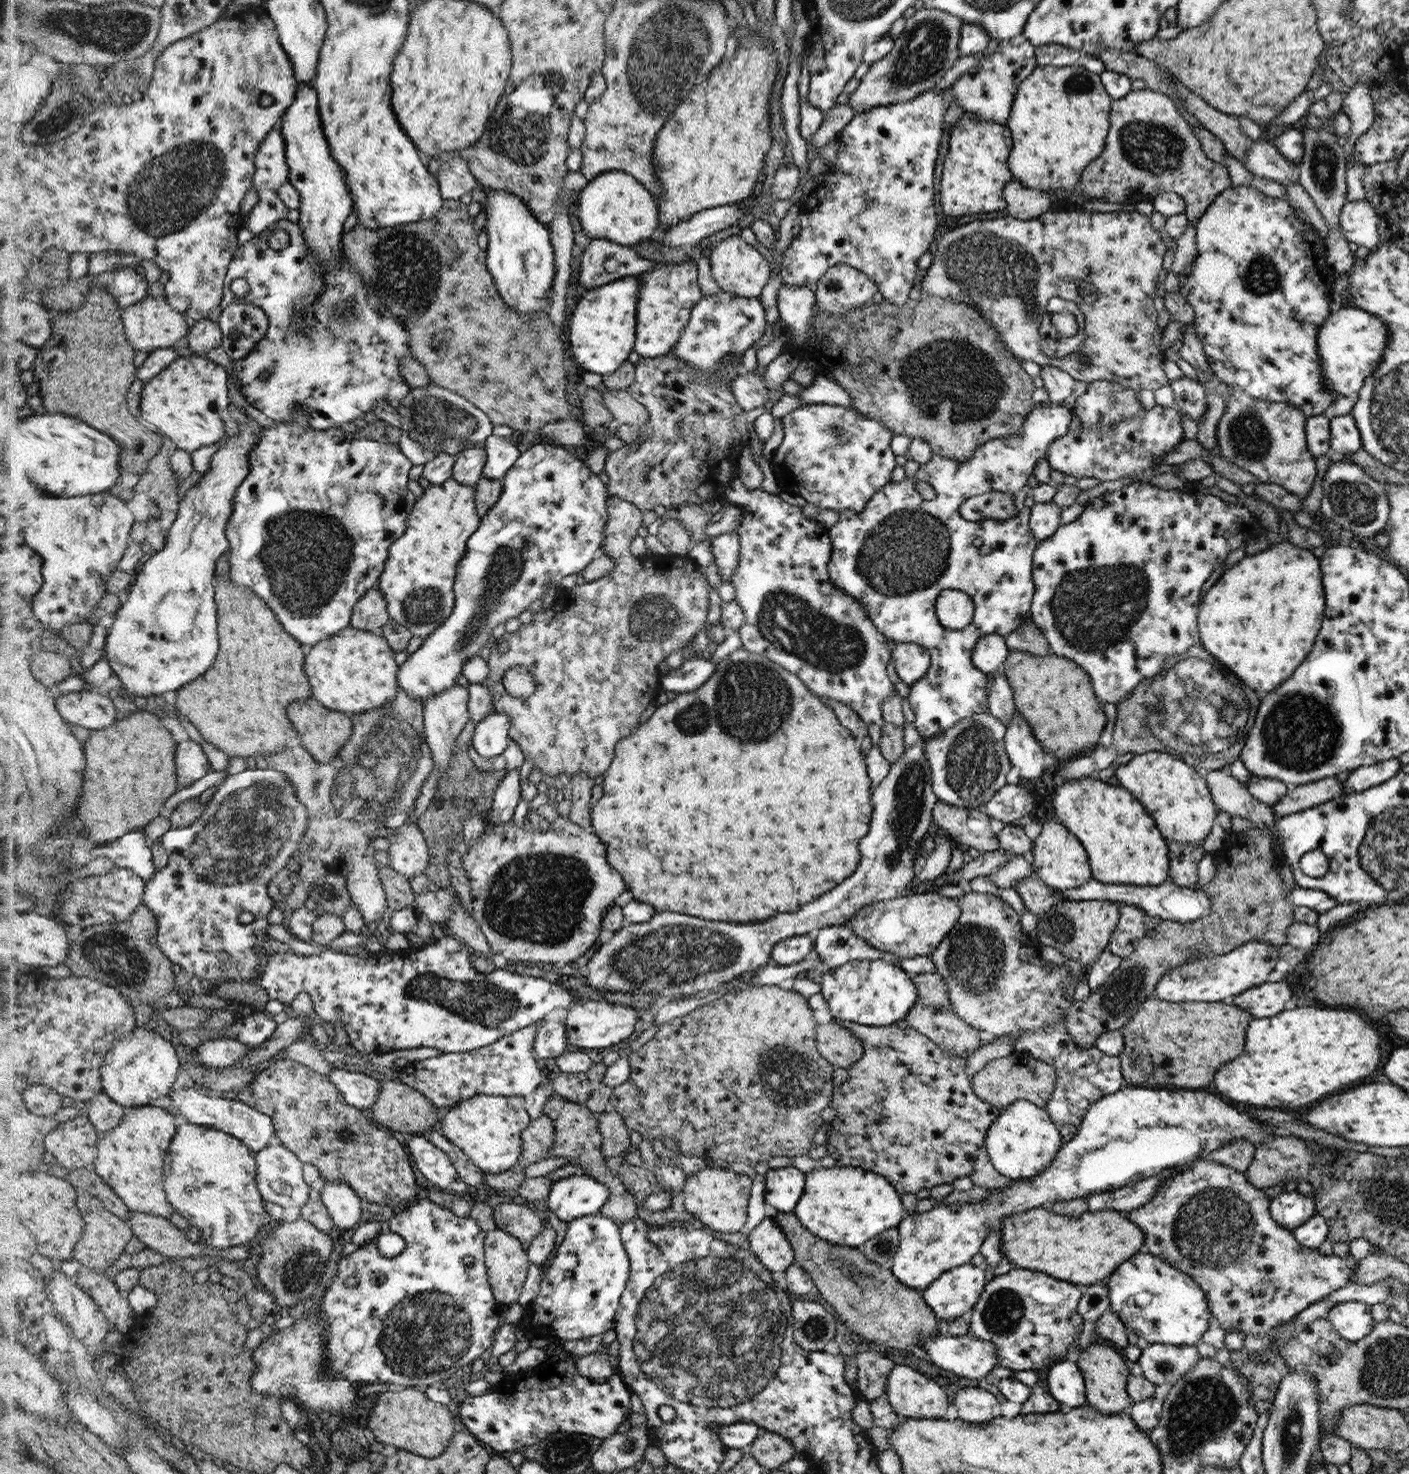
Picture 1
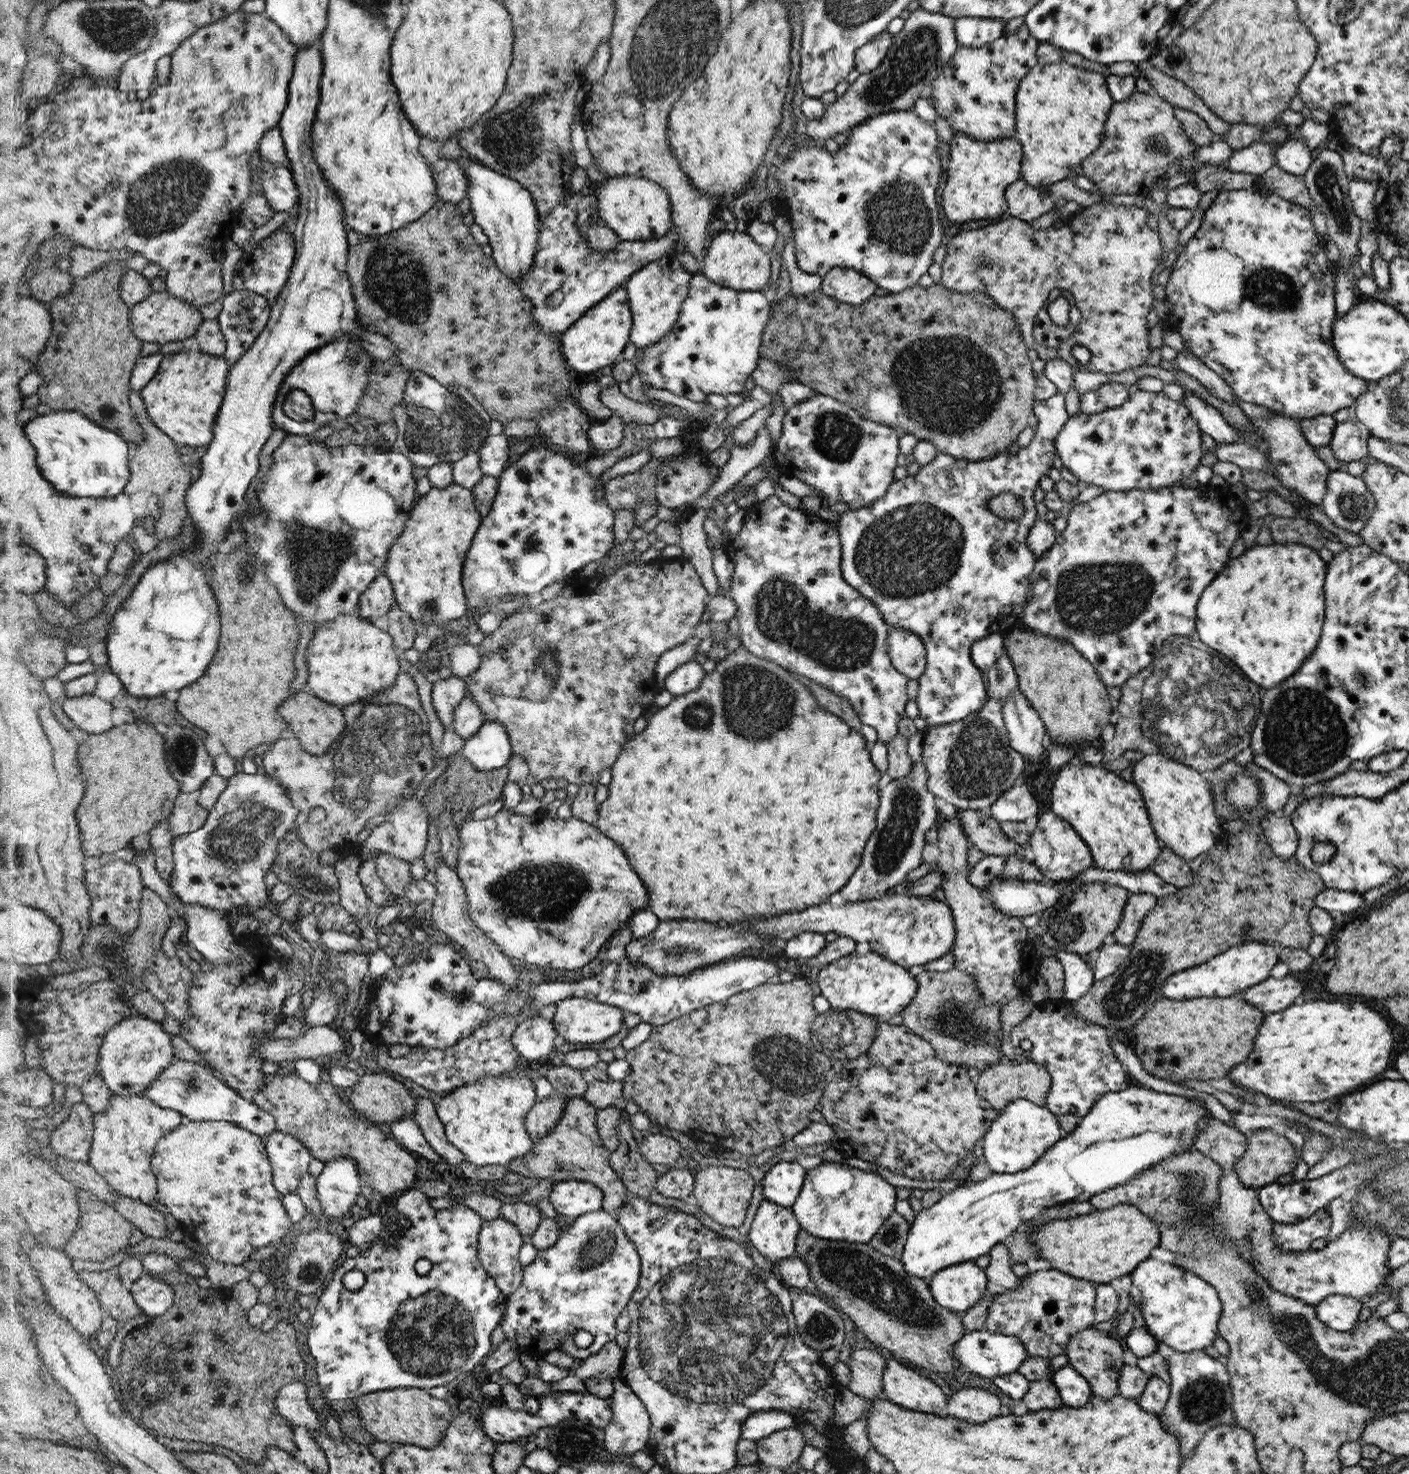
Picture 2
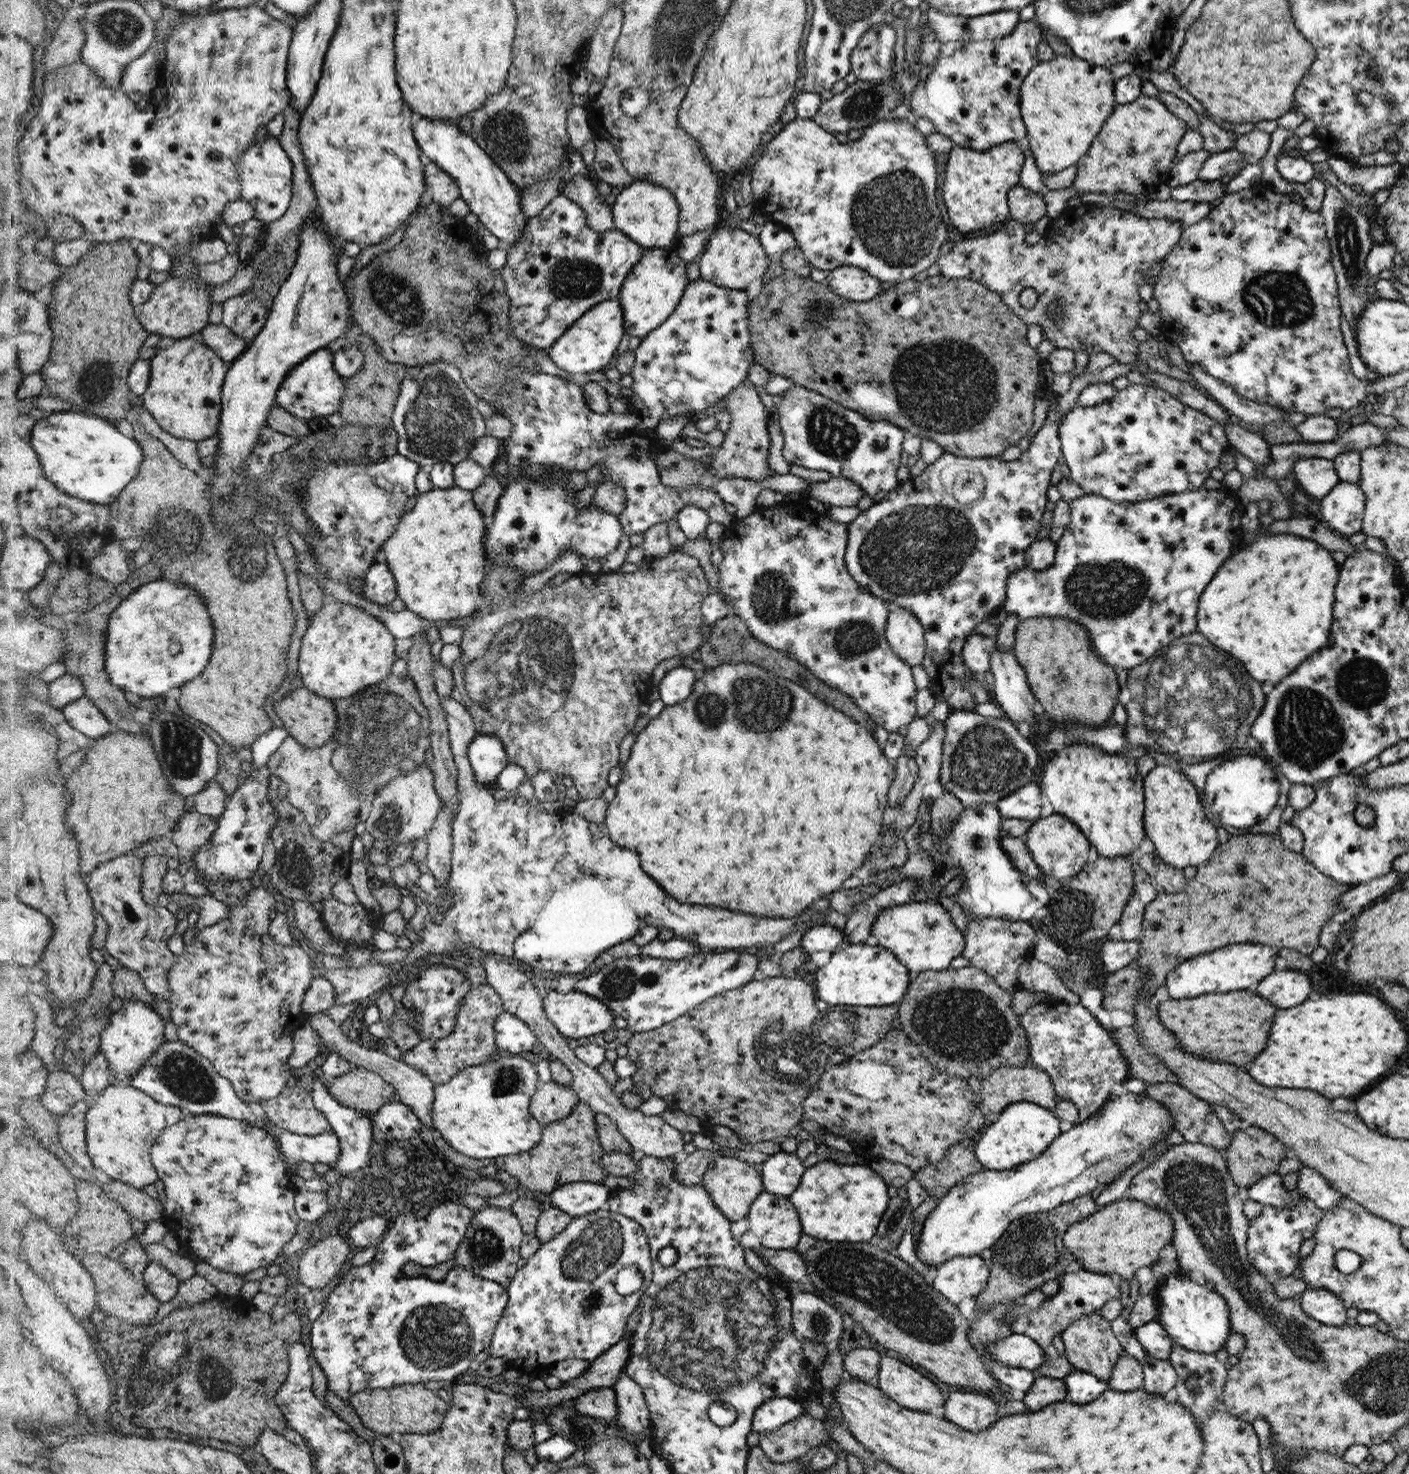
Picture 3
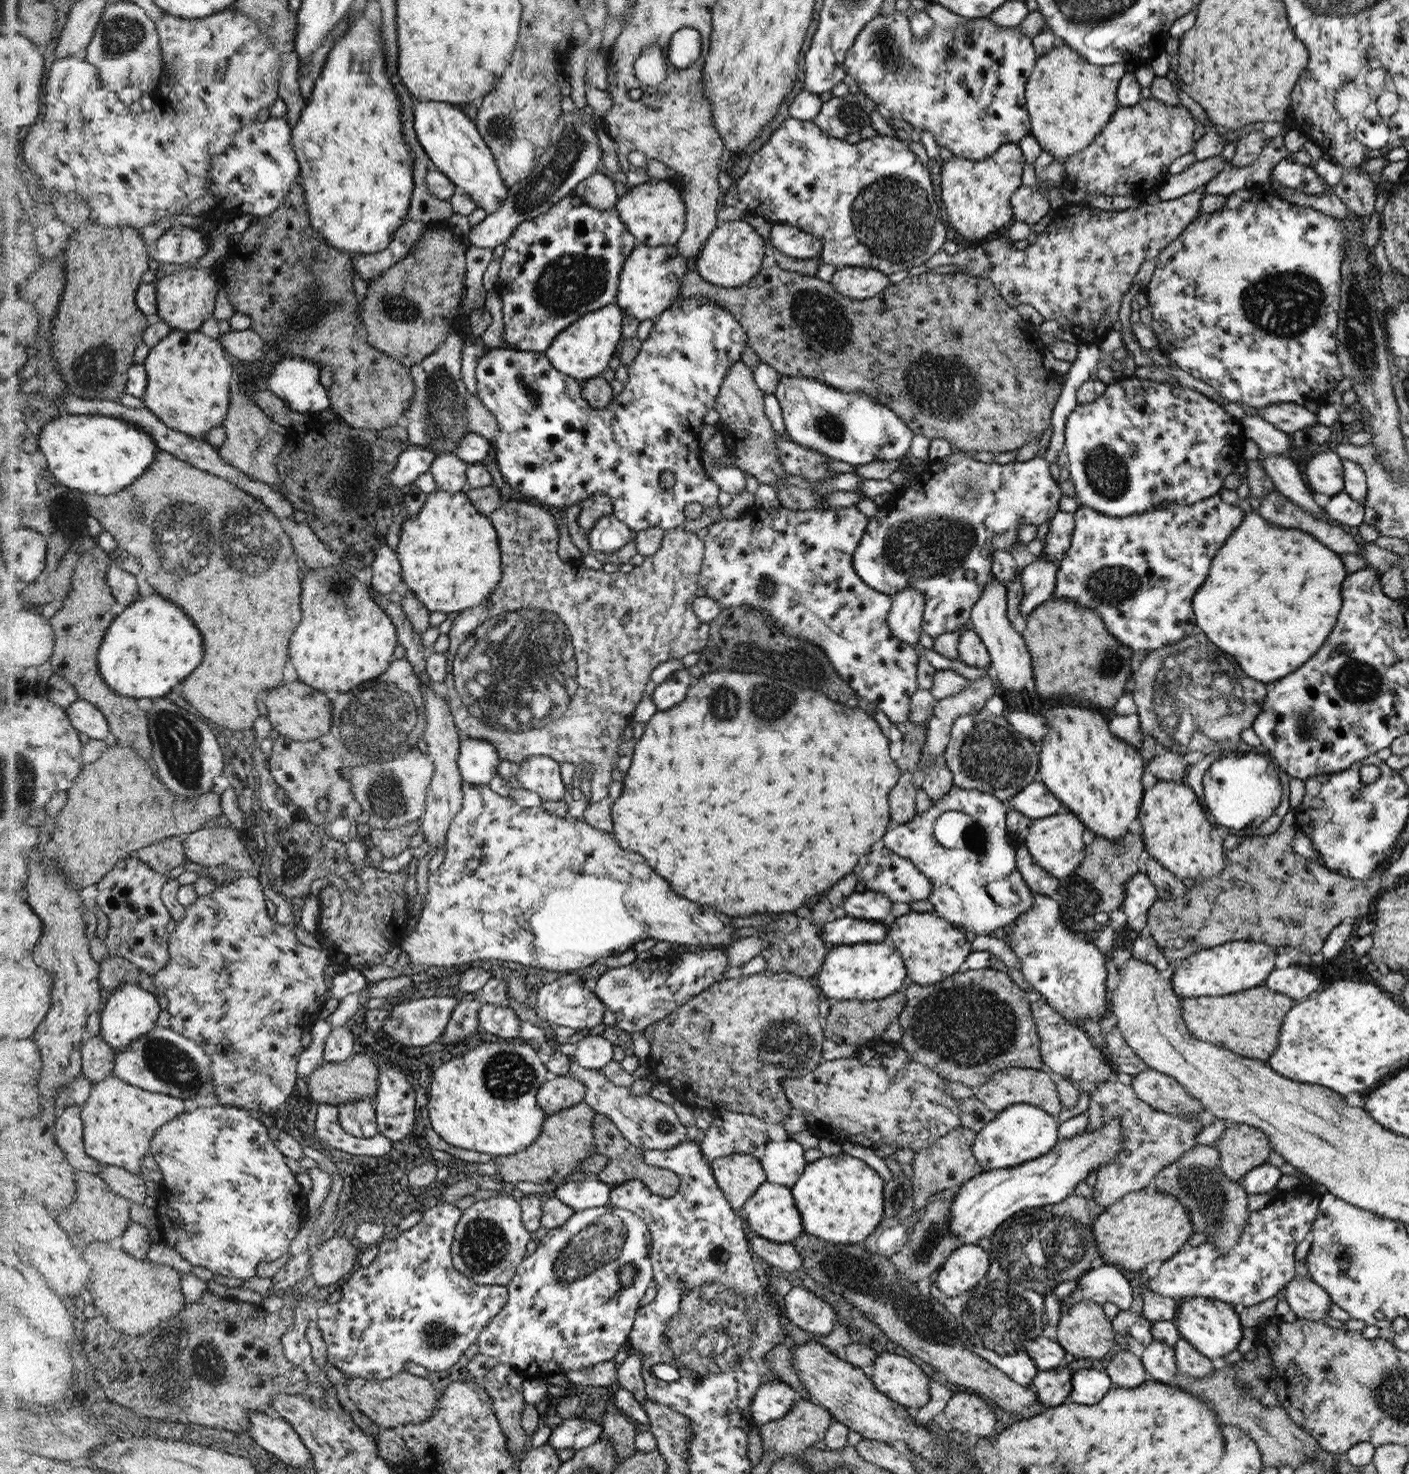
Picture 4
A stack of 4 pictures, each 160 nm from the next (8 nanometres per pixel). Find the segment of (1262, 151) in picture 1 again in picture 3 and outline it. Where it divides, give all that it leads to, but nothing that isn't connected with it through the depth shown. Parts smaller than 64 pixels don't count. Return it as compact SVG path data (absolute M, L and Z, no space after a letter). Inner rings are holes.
M1236 149L1212 153L1198 172L1198 180L1213 182L1228 173L1234 174L1244 167L1244 159L1246 156Z

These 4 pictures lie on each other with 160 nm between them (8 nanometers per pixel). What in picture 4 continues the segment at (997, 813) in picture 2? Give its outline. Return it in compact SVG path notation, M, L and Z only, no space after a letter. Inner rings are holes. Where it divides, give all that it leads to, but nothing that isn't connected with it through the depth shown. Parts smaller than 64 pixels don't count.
M1034 782L1026 786L1008 803L1011 808L1033 820L1052 816L1062 808L1061 799L1058 799L1053 791L1042 782Z

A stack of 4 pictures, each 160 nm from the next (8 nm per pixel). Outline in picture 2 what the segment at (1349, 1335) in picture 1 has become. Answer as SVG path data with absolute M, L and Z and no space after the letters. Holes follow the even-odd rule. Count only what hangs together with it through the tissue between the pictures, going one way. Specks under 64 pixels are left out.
M1338 1294L1326 1297L1315 1306L1318 1320L1340 1332L1357 1326L1361 1308L1362 1300Z

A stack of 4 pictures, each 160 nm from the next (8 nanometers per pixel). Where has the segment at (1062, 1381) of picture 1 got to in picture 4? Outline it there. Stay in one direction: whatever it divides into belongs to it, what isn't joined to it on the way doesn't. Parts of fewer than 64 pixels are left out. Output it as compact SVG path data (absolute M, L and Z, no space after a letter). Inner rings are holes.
M1087 1368L1073 1371L1071 1392L1067 1402L1093 1405L1101 1402L1114 1386L1106 1370Z

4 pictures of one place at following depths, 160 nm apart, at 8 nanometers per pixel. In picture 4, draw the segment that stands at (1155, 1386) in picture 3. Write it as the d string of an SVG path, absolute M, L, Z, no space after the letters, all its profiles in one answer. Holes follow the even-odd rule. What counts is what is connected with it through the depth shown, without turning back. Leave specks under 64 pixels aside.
M1154 1338L1139 1354L1144 1370L1155 1381L1169 1385L1178 1376L1175 1349L1169 1343Z

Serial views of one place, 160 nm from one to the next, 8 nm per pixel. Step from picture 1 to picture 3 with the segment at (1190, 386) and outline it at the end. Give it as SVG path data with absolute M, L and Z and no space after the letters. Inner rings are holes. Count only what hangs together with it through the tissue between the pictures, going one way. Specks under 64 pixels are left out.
M1230 423L1222 425L1226 430L1228 443L1234 450L1239 451L1254 463L1268 464L1271 461L1270 444L1267 444L1266 440L1261 436L1247 432L1246 429L1239 425L1231 425Z

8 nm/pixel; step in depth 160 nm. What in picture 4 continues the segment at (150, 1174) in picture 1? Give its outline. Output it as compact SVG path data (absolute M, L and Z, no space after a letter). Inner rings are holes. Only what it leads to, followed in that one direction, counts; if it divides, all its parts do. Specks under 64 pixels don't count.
M111 1076L93 1085L91 1097L83 1105L87 1152L101 1164L126 1167L134 1174L142 1174L144 1158L151 1155L156 1134L185 1113L183 1098L146 1090Z

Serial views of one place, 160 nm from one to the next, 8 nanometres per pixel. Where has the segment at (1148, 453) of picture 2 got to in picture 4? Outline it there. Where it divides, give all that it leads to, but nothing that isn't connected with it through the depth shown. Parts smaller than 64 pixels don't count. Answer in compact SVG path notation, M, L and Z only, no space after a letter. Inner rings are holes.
M1126 376L1114 384L1108 385L1105 393L1094 402L1078 403L1074 410L1067 416L1065 422L1065 452L1068 454L1066 469L1075 486L1075 494L1078 502L1089 506L1098 512L1114 517L1125 517L1133 514L1148 513L1151 510L1161 508L1162 505L1191 505L1195 502L1211 497L1222 490L1224 478L1244 460L1242 450L1248 437L1244 435L1241 421L1230 415L1223 407L1212 399L1202 395L1189 387L1170 386L1163 382L1154 382L1136 376Z

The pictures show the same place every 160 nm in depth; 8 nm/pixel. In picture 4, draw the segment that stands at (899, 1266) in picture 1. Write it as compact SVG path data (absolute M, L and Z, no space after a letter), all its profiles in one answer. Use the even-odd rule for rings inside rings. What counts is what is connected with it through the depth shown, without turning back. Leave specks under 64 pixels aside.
M1114 1119L1104 1130L1085 1130L1070 1140L1062 1140L1044 1157L1013 1169L982 1171L964 1182L954 1196L949 1212L949 1232L964 1244L976 1244L982 1238L990 1239L1001 1224L1024 1209L1046 1206L1065 1201L1074 1189L1088 1178L1093 1170L1109 1165L1124 1145L1124 1131L1120 1119Z

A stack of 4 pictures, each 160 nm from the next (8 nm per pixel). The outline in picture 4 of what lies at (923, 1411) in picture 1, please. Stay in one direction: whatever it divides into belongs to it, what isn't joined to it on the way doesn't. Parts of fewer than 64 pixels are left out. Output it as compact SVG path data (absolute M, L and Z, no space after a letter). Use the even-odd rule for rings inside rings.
M883 1351L878 1353L871 1368L872 1381L882 1394L911 1411L920 1409L930 1400L930 1380L910 1362L908 1357Z

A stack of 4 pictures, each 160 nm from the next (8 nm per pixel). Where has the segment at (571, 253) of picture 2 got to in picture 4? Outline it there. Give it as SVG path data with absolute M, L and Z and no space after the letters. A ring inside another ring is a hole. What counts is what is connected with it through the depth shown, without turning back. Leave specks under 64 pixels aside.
M572 193L556 202L544 214L522 222L505 242L498 283L505 324L504 340L508 343L508 349L543 353L574 321L617 301L621 270L638 242L623 223L616 206L602 210L587 202L582 196Z

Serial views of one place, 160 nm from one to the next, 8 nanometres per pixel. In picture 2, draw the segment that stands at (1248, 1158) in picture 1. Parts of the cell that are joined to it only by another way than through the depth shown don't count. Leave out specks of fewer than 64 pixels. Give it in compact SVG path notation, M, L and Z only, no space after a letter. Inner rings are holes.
M1207 1109L1206 1129L1194 1141L1194 1147L1220 1167L1235 1166L1246 1153L1247 1136L1216 1119Z

